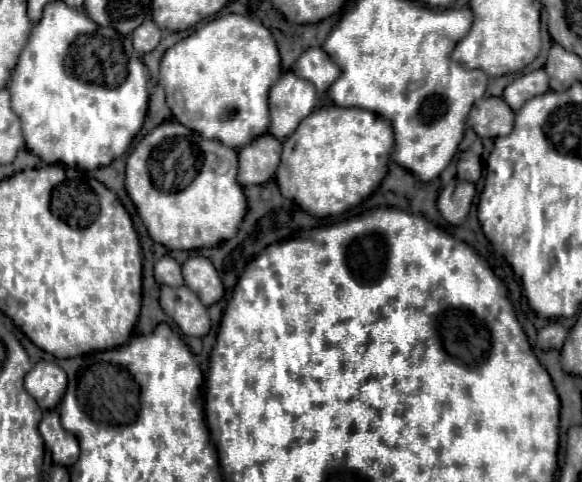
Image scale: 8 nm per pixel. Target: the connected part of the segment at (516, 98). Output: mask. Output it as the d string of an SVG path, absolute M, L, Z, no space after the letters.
M540 68L540 70L534 70L534 72L528 72L528 74L514 78L514 82L508 84L504 90L504 100L514 112L518 112L526 100L530 100L538 94L544 94L548 90L550 90L548 76Z

